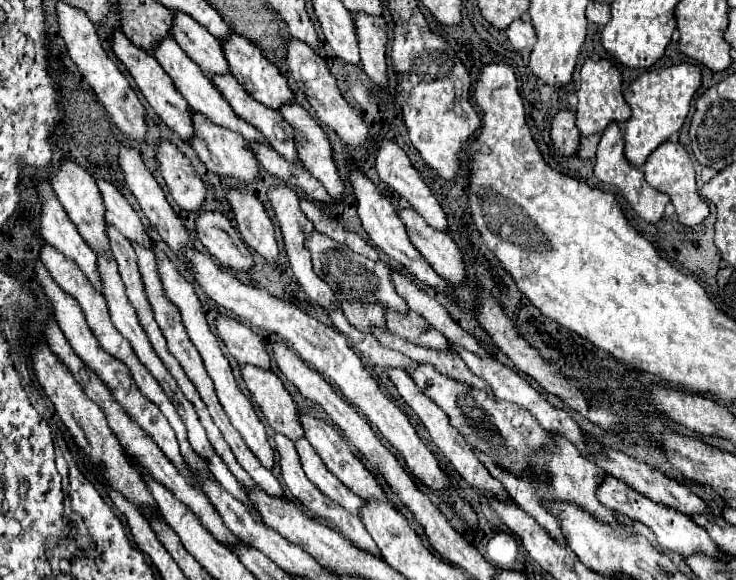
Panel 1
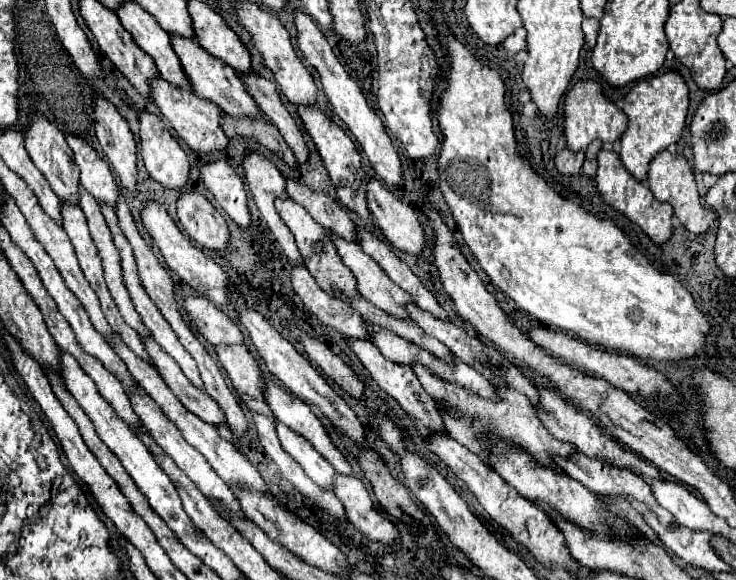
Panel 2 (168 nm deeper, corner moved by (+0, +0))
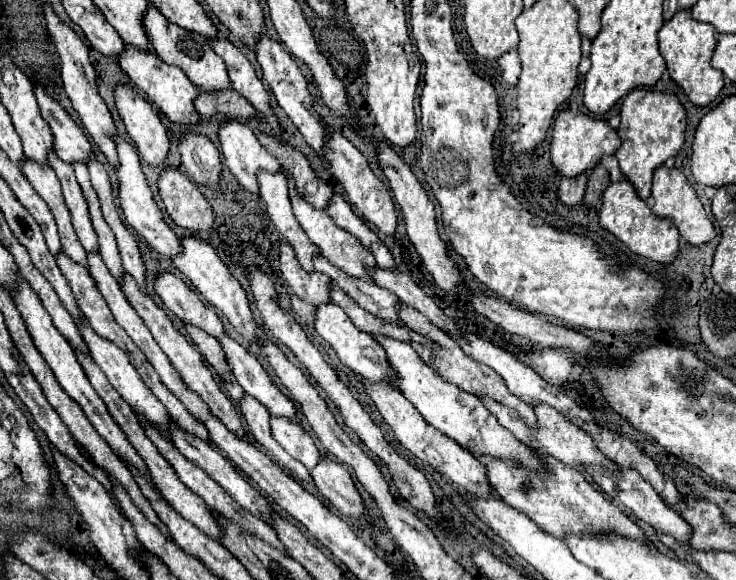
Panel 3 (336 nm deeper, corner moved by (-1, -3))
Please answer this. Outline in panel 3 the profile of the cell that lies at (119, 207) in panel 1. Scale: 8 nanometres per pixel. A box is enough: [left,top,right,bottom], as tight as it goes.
[34,84,92,164]

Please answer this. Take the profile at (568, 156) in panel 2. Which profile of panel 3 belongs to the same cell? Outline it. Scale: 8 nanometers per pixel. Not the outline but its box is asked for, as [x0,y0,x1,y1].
[558,176,586,208]

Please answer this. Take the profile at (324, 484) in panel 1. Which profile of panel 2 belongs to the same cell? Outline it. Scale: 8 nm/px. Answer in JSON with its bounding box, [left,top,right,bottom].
[277,423,335,491]

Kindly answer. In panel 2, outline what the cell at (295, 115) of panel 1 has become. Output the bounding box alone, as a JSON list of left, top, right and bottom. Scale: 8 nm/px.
[243,77,309,165]

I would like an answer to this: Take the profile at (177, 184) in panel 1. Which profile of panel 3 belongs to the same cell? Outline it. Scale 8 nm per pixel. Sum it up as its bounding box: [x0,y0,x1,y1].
[114,84,170,170]

